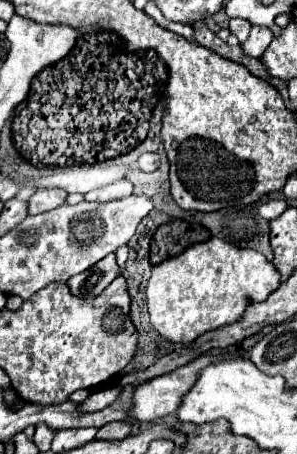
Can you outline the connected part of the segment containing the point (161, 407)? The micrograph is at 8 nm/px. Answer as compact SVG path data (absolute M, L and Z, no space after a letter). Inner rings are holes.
M203 356L175 370L173 374L157 376L151 382L137 386L127 416L137 422L155 422L167 414L173 414L179 408L183 394L195 384L199 372L209 362L221 362L221 360L223 356Z

